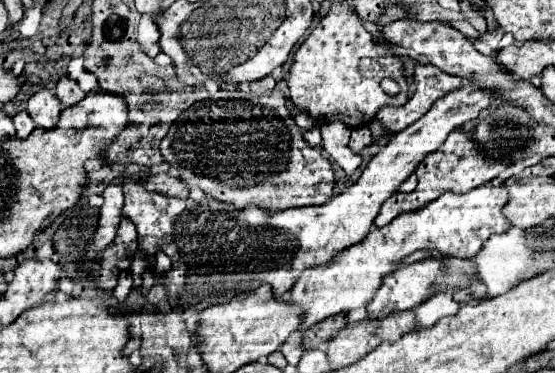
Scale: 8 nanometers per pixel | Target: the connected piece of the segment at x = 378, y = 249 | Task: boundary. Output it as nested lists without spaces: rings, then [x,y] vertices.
[[[481,185],[463,195],[447,191],[429,205],[417,211],[401,213],[389,225],[371,231],[363,241],[339,251],[339,255],[335,255],[329,263],[309,267],[291,287],[291,301],[303,309],[301,331],[307,331],[313,323],[327,317],[365,307],[381,287],[383,279],[401,265],[403,257],[417,249],[459,259],[477,255],[491,235],[505,233],[511,227],[501,213],[503,203],[507,203],[507,193],[499,185]]]

